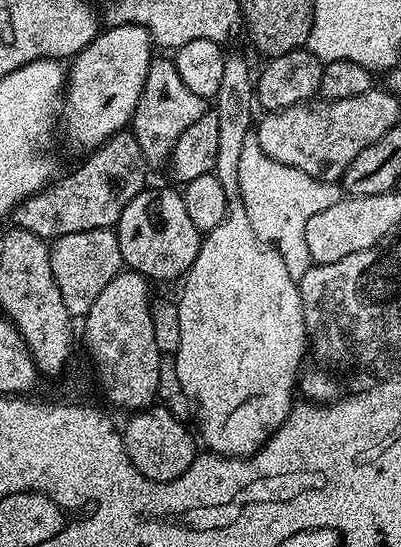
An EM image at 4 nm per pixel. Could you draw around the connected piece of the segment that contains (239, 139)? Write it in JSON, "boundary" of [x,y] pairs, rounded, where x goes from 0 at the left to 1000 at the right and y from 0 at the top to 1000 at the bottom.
{"boundary":[[[579,99],[566,101],[561,104],[554,128],[554,144],[551,152],[544,157],[544,168],[539,170],[534,181],[534,192],[539,192],[534,194],[534,205],[544,212],[544,285],[539,287],[531,318],[549,335],[554,351],[559,351],[564,388],[551,406],[544,408],[534,419],[516,422],[516,426],[511,426],[506,433],[501,433],[499,452],[494,453],[494,468],[484,468],[484,483],[476,486],[466,501],[461,501],[454,510],[454,521],[459,521],[459,525],[451,527],[449,545],[444,543],[444,550],[439,552],[439,561],[444,563],[444,600],[454,600],[454,623],[449,623],[444,629],[444,636],[439,638],[439,645],[434,649],[434,660],[439,665],[439,678],[444,680],[444,695],[449,697],[449,700],[454,702],[454,709],[464,717],[464,724],[469,726],[471,735],[476,735],[484,744],[484,766],[489,764],[491,775],[499,777],[499,793],[494,786],[496,806],[501,810],[506,810],[504,806],[509,806],[511,812],[519,814],[511,817],[516,817],[516,821],[526,824],[526,828],[551,830],[556,837],[613,837],[621,830],[636,830],[641,823],[651,823],[658,815],[658,806],[663,806],[666,801],[671,801],[671,797],[676,797],[681,790],[688,784],[693,784],[693,781],[698,781],[698,777],[703,777],[708,770],[716,768],[718,759],[726,757],[728,744],[733,740],[733,729],[728,729],[728,713],[733,720],[733,715],[741,711],[743,706],[743,693],[751,689],[753,684],[753,675],[748,676],[748,660],[756,658],[758,647],[763,654],[763,634],[771,631],[771,622],[768,601],[758,598],[758,572],[753,570],[753,548],[748,547],[748,527],[741,510],[728,508],[723,505],[723,497],[713,497],[713,483],[703,483],[703,468],[696,464],[696,461],[691,461],[686,448],[681,448],[681,444],[673,442],[653,441],[653,437],[638,430],[638,419],[633,417],[633,410],[623,410],[623,395],[613,388],[613,380],[608,378],[608,367],[603,366],[601,358],[601,338],[594,333],[594,298],[603,285],[603,269],[611,263],[611,256],[618,254],[618,250],[623,250],[628,241],[628,232],[633,227],[633,216],[628,223],[628,197],[636,197],[638,194],[633,135],[626,135],[616,113],[603,104],[579,102]]]}

